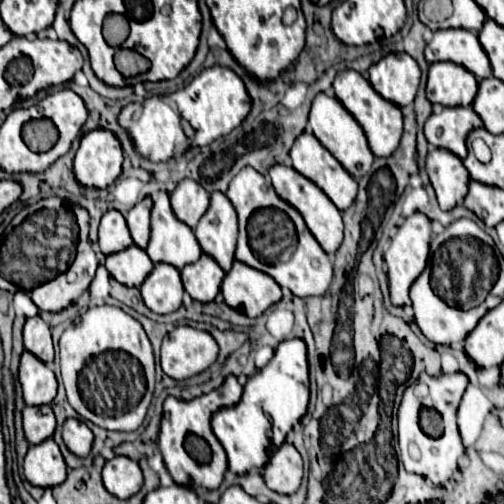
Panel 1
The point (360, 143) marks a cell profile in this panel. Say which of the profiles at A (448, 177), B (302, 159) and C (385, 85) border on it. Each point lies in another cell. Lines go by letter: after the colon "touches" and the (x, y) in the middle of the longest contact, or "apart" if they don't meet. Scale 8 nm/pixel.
A: apart
B: touches (332, 154)
C: apart

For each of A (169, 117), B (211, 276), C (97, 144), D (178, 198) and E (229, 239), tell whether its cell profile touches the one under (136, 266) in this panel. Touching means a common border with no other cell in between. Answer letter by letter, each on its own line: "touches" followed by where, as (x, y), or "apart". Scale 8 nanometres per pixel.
A: apart
B: apart
C: apart
D: apart
E: apart

